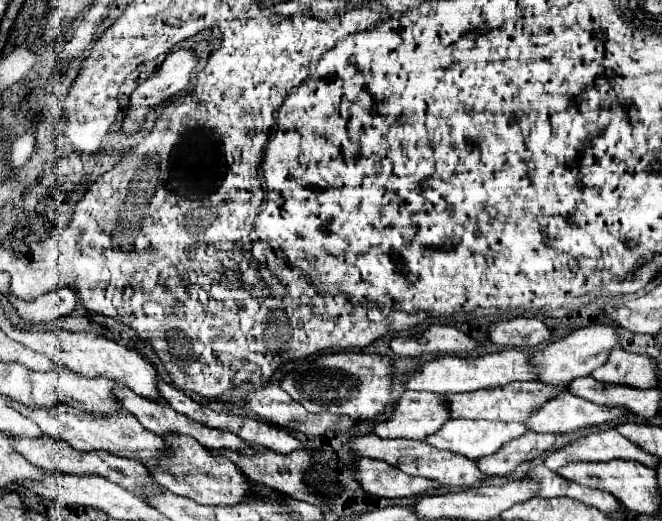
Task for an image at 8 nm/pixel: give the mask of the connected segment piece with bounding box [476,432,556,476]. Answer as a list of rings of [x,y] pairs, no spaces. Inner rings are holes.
[[[526,432],[524,436],[510,440],[500,448],[500,452],[482,456],[476,460],[476,468],[488,476],[508,476],[518,464],[538,458],[542,452],[554,446],[554,434]]]

